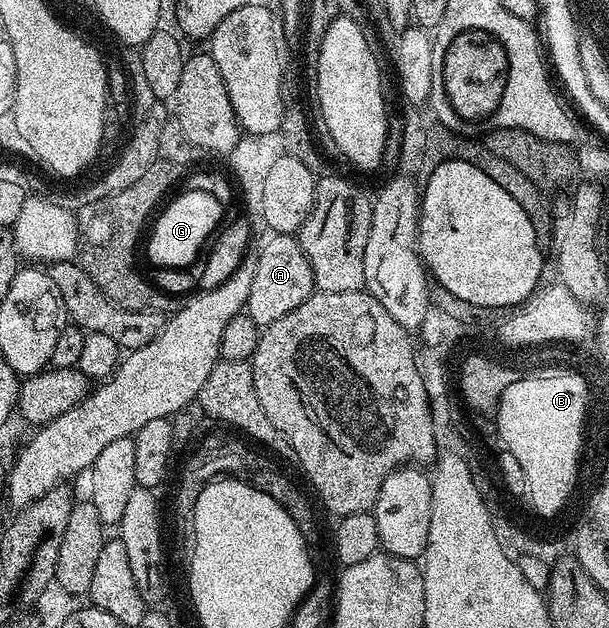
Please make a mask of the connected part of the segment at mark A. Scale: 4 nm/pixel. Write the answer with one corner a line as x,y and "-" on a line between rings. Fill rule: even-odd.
276,233
267,236
267,241
259,247
254,257
256,275
252,275
252,291
248,291
245,312
260,327
276,323
288,311
300,307
304,299
314,292
314,276
312,267
298,245
297,236
288,233

